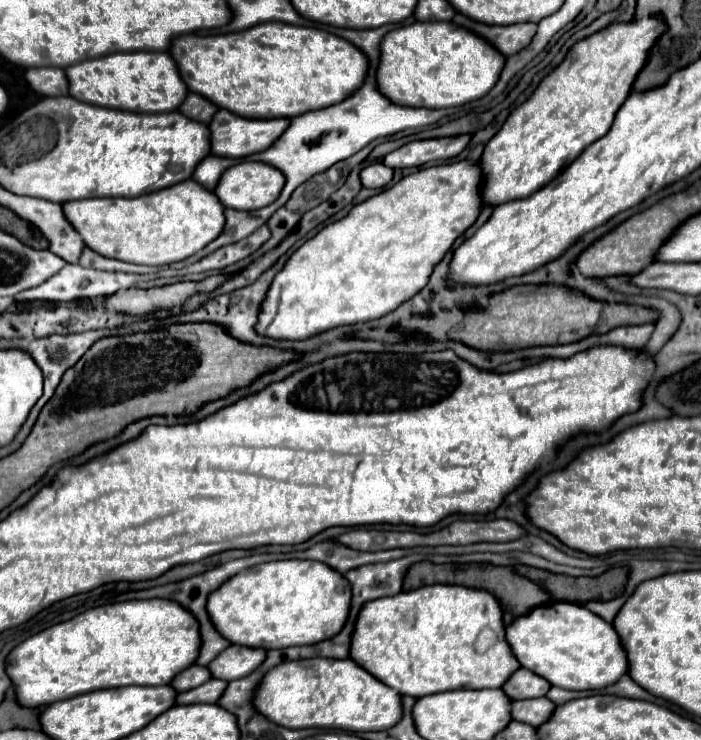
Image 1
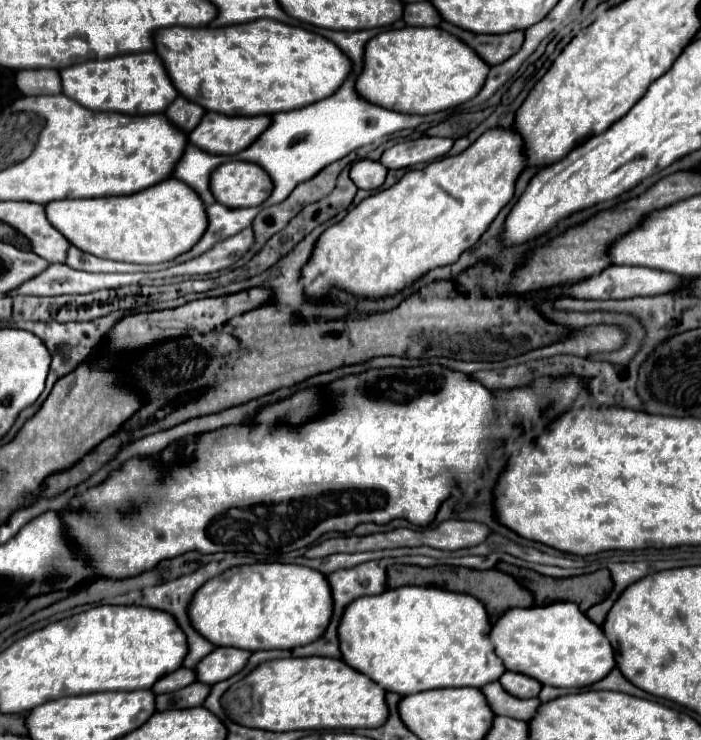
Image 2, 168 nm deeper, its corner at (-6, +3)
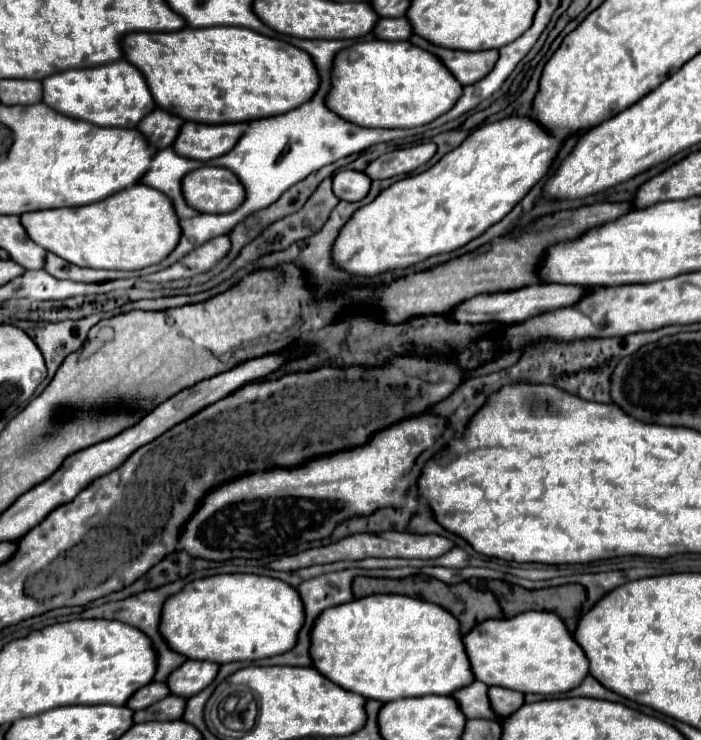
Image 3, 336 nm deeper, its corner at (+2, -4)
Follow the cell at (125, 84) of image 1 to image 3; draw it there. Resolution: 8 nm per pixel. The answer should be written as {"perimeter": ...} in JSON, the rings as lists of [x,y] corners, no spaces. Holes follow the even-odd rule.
{"perimeter":[[[127,60],[51,74],[43,80],[43,102],[65,116],[85,120],[95,126],[119,128],[135,128],[139,120],[143,120],[157,106],[145,76]]]}

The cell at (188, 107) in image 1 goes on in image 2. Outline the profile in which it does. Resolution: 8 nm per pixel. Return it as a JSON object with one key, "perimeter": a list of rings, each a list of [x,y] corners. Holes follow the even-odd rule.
{"perimeter":[[[181,95],[165,109],[165,117],[183,133],[189,133],[193,129],[193,125],[197,125],[197,121],[201,121],[201,113],[205,113],[205,111],[199,105],[187,101]]]}

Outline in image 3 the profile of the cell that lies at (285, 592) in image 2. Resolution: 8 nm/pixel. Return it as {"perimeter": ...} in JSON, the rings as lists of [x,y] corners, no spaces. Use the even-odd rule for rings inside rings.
{"perimeter":[[[219,574],[189,582],[181,592],[167,598],[161,616],[161,634],[175,652],[181,652],[193,660],[209,660],[217,664],[239,660],[261,660],[277,654],[285,654],[297,644],[299,628],[305,624],[305,608],[301,608],[299,592],[277,578],[257,574]]]}

